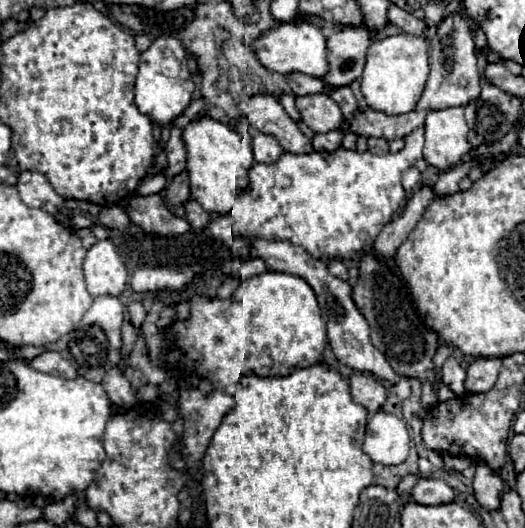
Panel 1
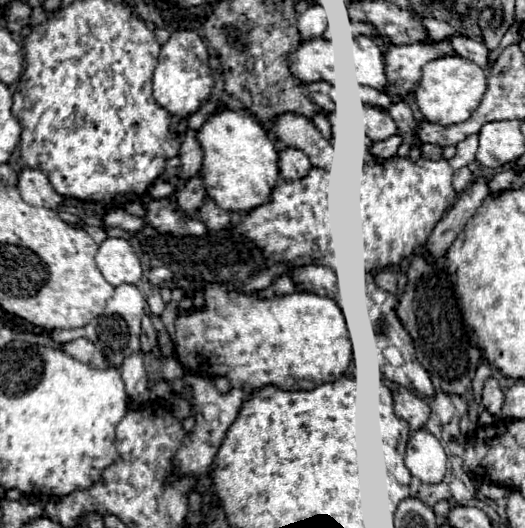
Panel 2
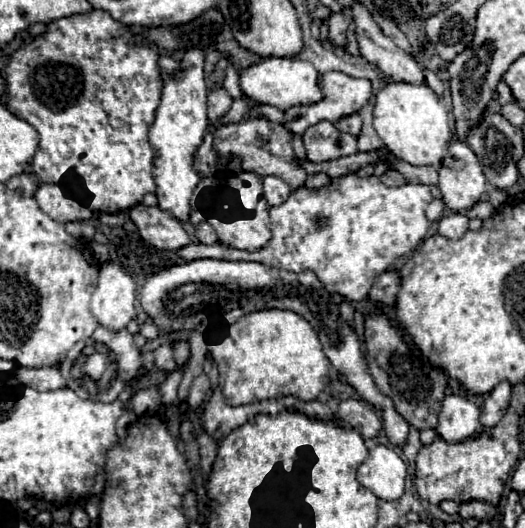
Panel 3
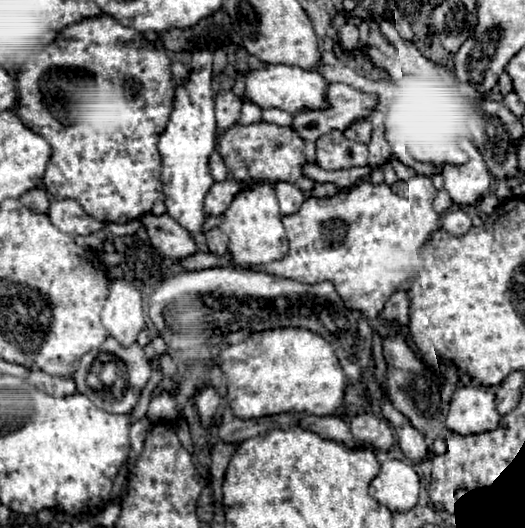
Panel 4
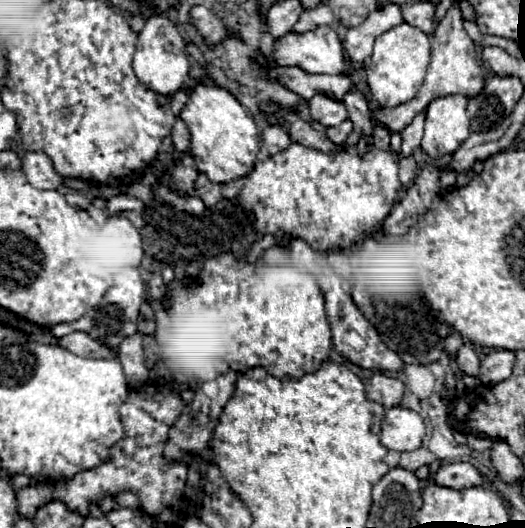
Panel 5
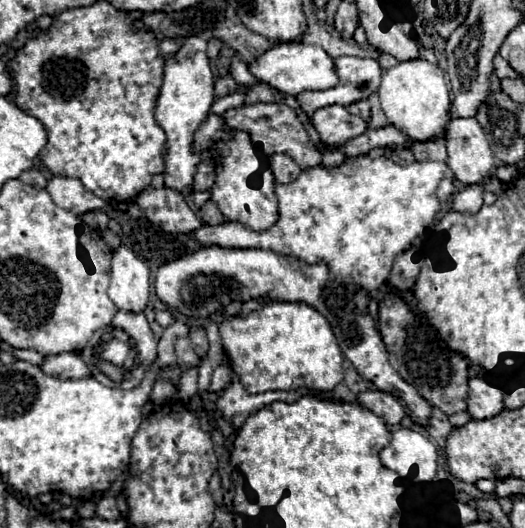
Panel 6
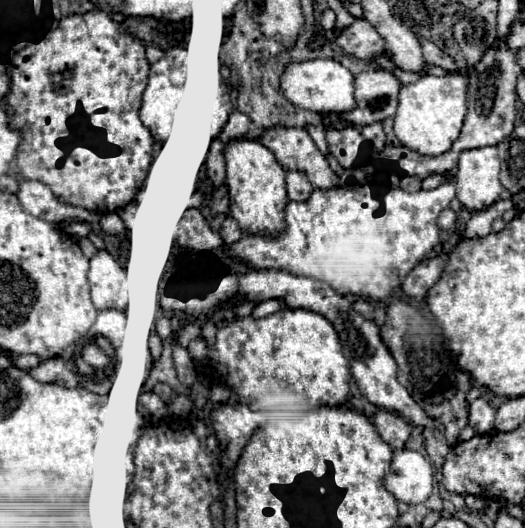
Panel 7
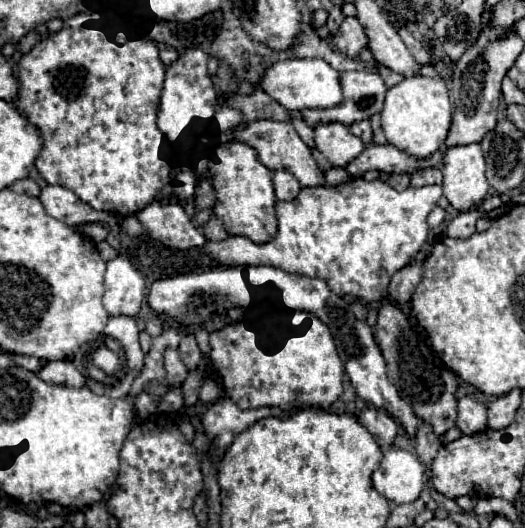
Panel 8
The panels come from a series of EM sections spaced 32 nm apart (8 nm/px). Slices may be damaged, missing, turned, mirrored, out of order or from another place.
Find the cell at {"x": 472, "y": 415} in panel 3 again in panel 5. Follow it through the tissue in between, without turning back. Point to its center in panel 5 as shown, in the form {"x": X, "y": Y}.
{"x": 469, "y": 362}

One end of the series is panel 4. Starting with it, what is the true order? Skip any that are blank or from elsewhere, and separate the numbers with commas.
4, 3, 6, 8, 7, 1, 2, 5

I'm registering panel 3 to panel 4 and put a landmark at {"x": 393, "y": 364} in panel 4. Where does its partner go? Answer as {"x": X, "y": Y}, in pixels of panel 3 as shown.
{"x": 377, "y": 348}

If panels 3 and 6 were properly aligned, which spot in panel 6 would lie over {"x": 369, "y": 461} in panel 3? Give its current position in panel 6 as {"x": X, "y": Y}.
{"x": 391, "y": 444}

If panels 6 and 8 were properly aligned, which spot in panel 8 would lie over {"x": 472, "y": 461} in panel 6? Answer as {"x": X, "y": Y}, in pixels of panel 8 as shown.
{"x": 454, "y": 479}

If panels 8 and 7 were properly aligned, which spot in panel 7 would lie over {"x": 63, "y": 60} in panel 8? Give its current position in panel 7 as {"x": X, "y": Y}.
{"x": 55, "y": 59}

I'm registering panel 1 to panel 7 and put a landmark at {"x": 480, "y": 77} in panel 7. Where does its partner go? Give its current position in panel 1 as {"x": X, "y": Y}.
{"x": 441, "y": 37}

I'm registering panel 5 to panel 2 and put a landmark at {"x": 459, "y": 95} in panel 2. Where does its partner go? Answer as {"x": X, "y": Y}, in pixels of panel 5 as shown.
{"x": 407, "y": 68}

